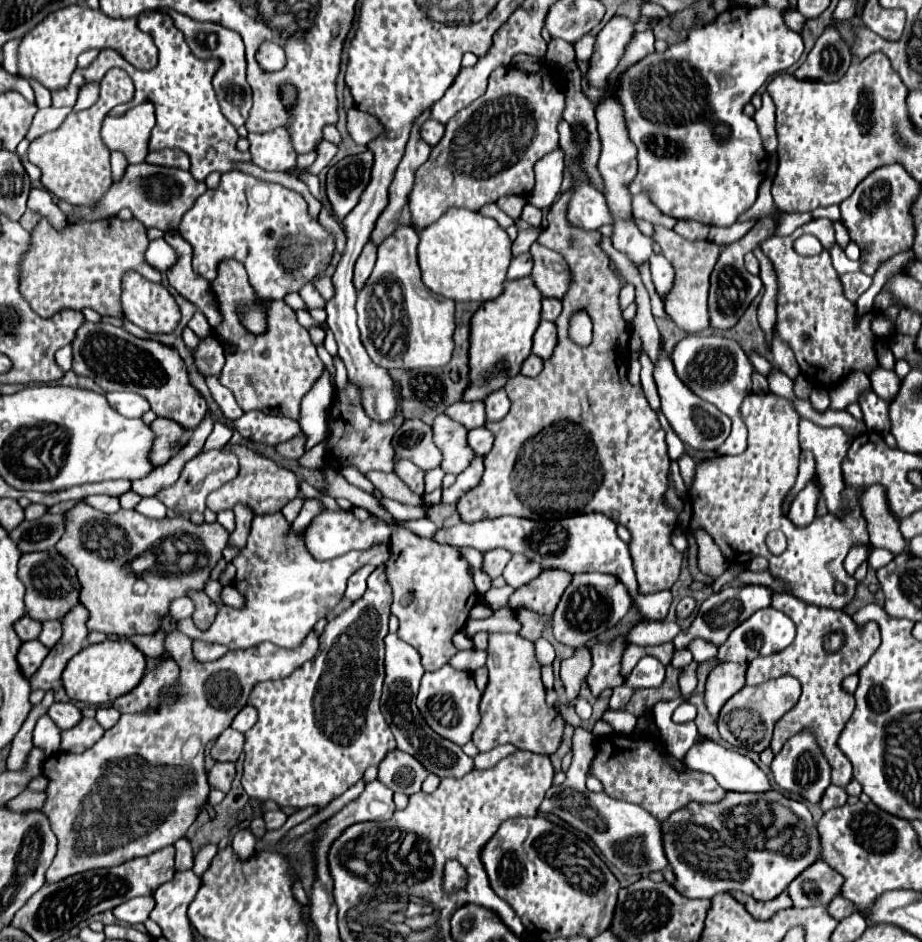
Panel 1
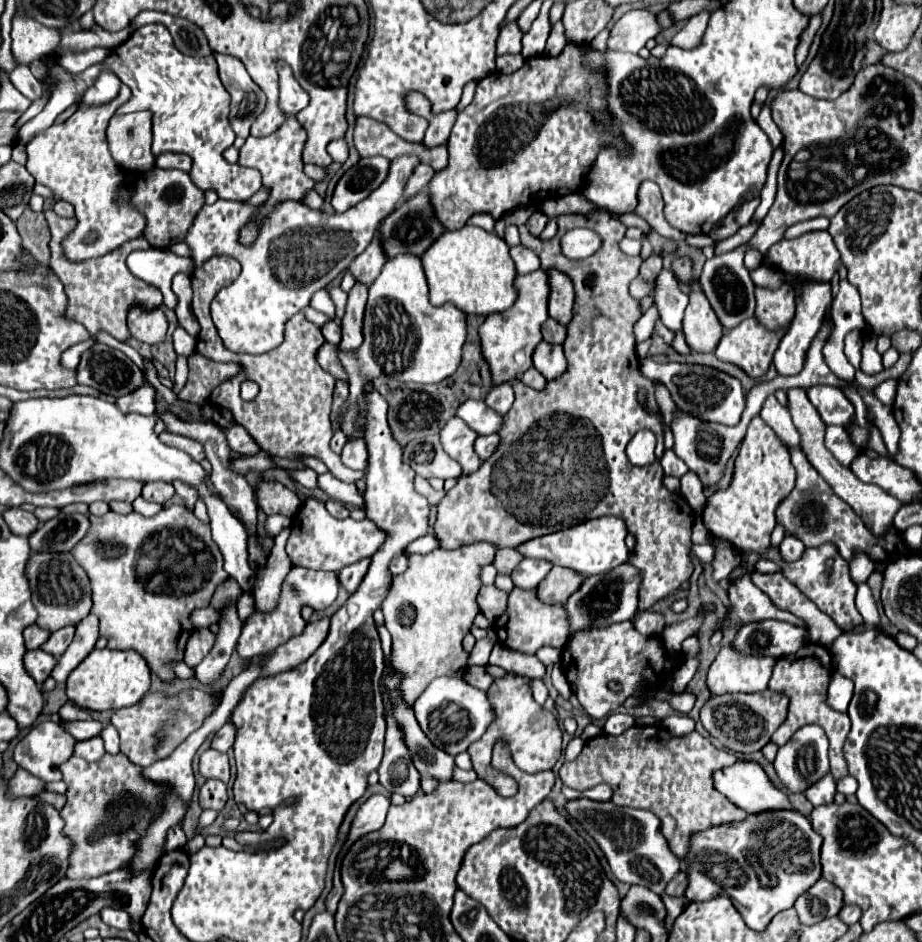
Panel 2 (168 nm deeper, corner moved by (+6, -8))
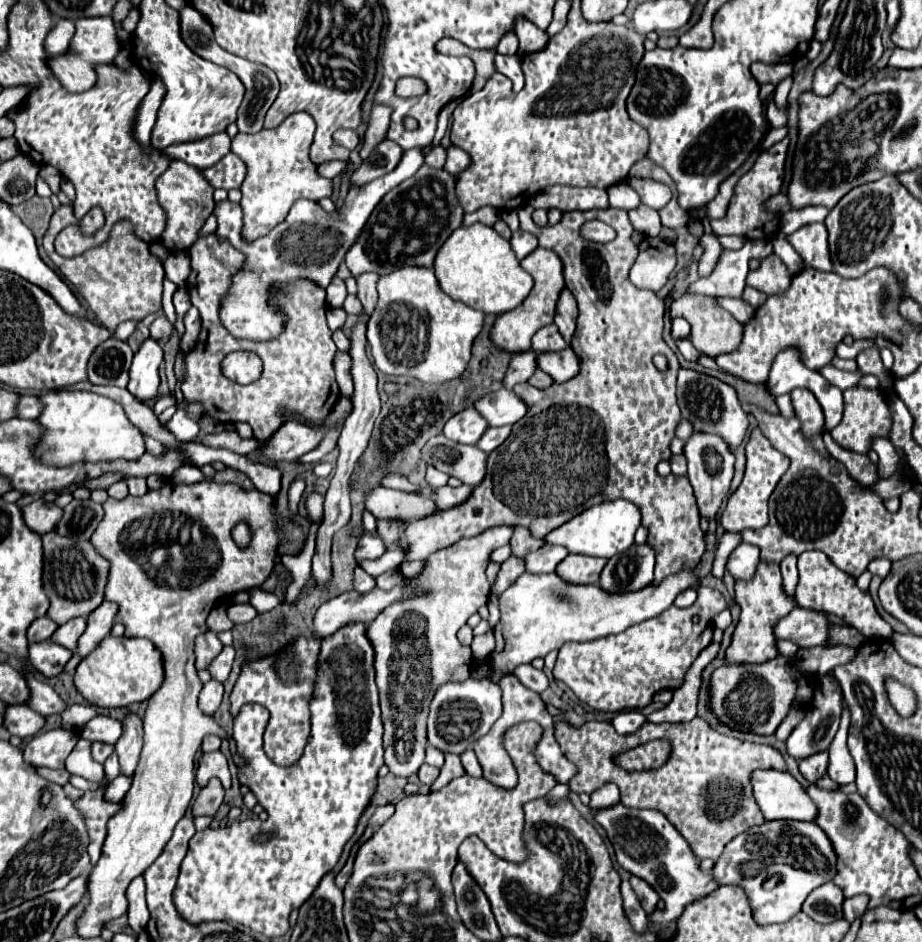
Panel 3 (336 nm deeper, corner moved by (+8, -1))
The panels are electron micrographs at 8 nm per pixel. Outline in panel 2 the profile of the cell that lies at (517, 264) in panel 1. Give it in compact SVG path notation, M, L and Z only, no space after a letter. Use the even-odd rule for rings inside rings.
M521 244L511 248L511 258L513 258L513 262L515 262L517 274L529 274L529 272L535 272L535 270L541 268L537 254L535 254L533 250L521 246Z

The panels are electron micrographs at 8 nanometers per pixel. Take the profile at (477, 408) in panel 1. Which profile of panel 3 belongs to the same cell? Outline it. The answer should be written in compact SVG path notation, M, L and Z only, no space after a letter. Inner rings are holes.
M501 389L497 393L491 393L489 397L481 397L475 407L493 427L513 425L527 413L527 405L509 389Z

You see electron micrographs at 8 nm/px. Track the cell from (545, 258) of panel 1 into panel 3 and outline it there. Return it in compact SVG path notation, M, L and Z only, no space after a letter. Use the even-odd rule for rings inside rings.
M565 289L559 297L555 325L557 325L559 333L563 335L563 339L567 343L571 343L571 337L573 337L575 327L577 327L577 301L575 301L573 293L569 293L569 289Z

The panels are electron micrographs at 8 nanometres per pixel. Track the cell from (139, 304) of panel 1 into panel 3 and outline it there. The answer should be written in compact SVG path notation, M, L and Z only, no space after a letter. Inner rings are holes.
M163 315L163 317L157 317L153 323L151 323L151 337L153 339L165 339L165 337L169 337L171 333L175 331L175 327L171 325L171 321Z

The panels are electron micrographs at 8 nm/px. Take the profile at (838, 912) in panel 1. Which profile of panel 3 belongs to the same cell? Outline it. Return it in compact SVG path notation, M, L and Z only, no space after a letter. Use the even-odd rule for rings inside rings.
M855 895L855 897L851 897L851 899L845 899L845 903L843 903L845 919L847 919L849 923L853 923L855 919L859 919L859 917L865 913L867 903L869 903L869 897L865 897L865 895Z

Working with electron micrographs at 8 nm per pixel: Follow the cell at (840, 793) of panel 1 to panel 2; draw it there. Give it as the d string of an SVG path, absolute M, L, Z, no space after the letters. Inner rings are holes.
M827 774L823 780L819 780L819 784L813 784L805 796L813 806L823 806L823 804L831 804L835 798L837 790L835 790L835 780Z

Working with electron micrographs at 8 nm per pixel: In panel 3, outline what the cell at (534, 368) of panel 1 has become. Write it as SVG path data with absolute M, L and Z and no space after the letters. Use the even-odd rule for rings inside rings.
M537 369L537 371L533 373L533 377L529 377L529 385L537 387L537 389L547 389L547 387L551 387L551 385L553 385L553 379L551 379L545 371Z

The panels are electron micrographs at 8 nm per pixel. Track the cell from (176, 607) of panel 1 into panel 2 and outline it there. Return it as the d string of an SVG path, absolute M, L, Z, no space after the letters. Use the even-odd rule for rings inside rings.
M207 606L207 608L199 608L199 610L193 610L191 616L193 616L191 622L193 622L195 628L199 628L199 626L211 626L211 624L217 622L217 618L219 618L219 614L215 612L215 608L211 608L211 606Z

